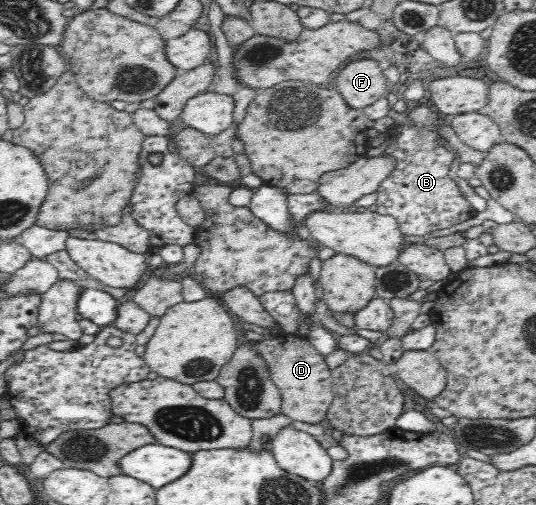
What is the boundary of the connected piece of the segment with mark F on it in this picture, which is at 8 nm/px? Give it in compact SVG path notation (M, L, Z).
M359 59L347 64L332 81L350 108L363 109L386 97L391 89L383 70L374 59Z

